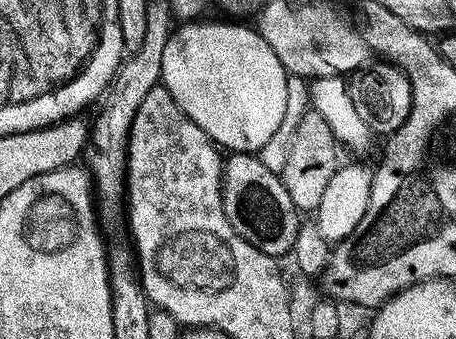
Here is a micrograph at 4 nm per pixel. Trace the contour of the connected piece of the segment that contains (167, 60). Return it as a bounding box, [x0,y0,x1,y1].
[161,20,291,152]

